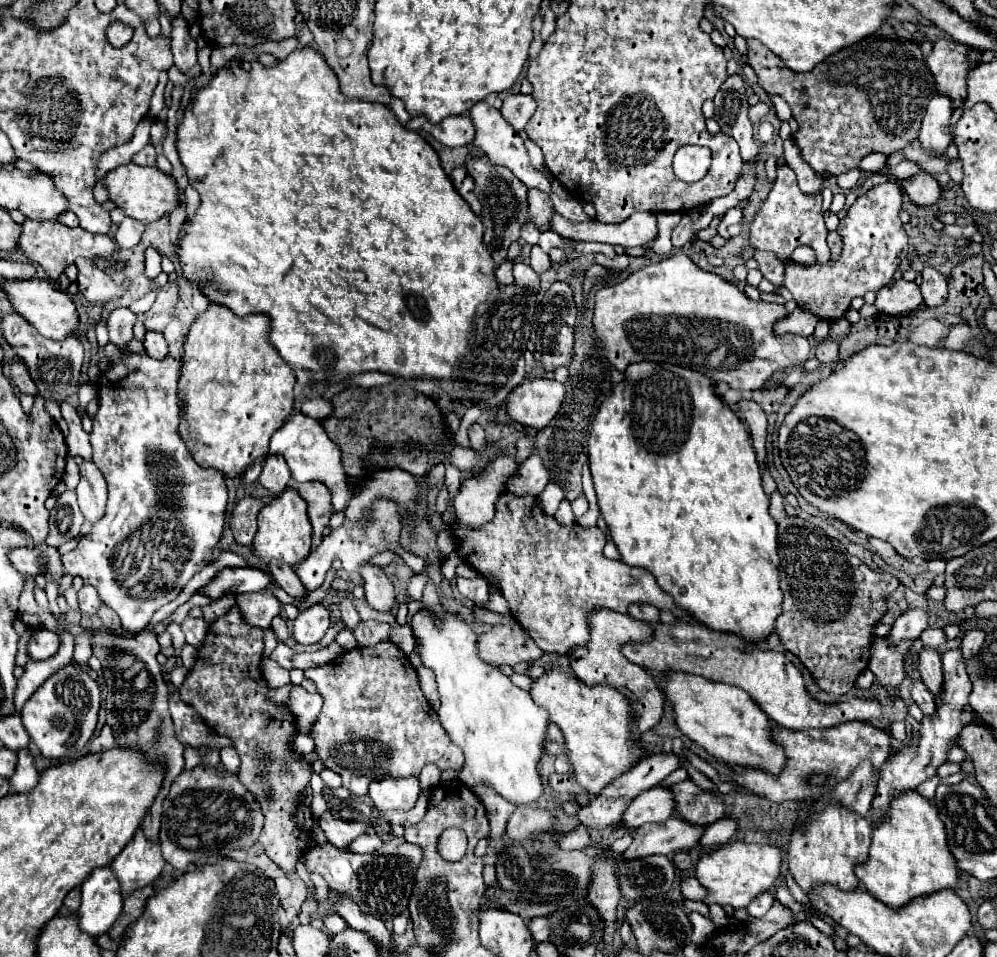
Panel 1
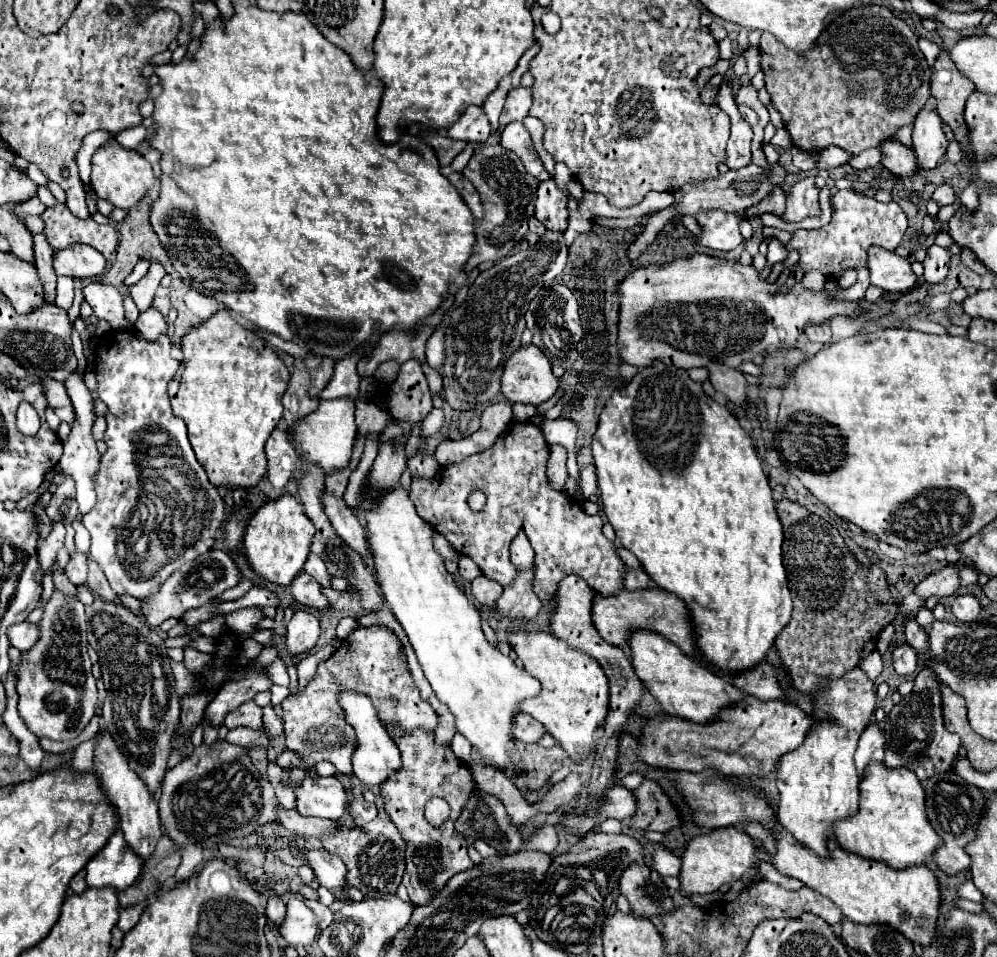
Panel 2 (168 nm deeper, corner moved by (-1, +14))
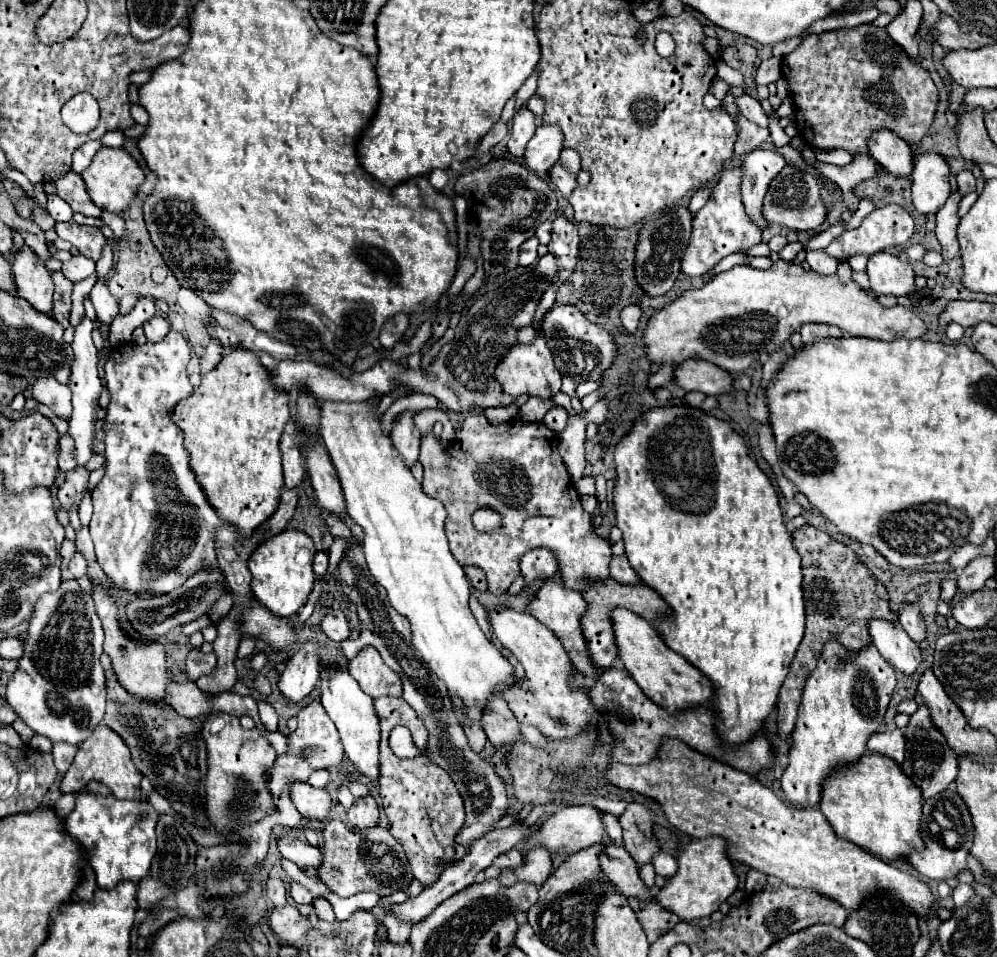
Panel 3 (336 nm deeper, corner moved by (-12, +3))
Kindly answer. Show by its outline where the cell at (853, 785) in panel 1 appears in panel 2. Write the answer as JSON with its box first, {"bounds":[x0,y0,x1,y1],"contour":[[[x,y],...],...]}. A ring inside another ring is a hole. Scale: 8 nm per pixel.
{"bounds":[855,722,885,778],"contour":[[[873,722],[861,734],[859,746],[857,746],[857,752],[855,752],[855,766],[857,766],[859,778],[865,774],[865,768],[869,766],[869,762],[873,758],[877,758],[877,762],[883,762],[883,748],[885,748],[883,730]]]}

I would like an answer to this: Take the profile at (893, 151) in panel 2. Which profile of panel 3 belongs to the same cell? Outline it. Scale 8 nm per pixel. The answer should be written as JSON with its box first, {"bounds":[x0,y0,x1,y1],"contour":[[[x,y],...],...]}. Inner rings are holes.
{"bounds":[868,129,914,177],"contour":[[[880,129],[870,135],[868,153],[886,171],[892,171],[892,175],[908,177],[912,173],[914,161],[912,161],[912,151],[908,143],[888,129]]]}

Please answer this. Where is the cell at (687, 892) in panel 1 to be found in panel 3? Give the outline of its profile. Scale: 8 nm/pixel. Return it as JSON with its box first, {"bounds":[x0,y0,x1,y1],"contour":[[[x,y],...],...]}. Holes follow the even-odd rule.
{"bounds":[652,851,676,877],"contour":[[[658,851],[654,857],[652,857],[652,867],[656,871],[656,875],[662,875],[662,877],[668,877],[668,875],[674,875],[676,873],[676,859],[664,851]]]}

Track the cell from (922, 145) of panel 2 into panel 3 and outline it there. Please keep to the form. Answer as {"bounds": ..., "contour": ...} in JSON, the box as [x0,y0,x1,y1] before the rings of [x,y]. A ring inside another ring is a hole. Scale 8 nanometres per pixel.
{"bounds":[912,153,950,215],"contour":[[[938,153],[920,155],[912,171],[912,203],[918,213],[930,215],[950,197],[950,165]]]}

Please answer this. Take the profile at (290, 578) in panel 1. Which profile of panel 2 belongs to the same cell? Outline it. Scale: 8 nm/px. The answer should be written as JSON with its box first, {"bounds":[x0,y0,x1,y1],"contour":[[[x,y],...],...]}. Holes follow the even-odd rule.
{"bounds":[291,572,329,612],"contour":[[[299,572],[293,582],[291,582],[291,594],[295,596],[295,600],[303,606],[311,606],[319,612],[327,612],[329,602],[321,592],[321,586],[317,584],[317,580],[313,580],[313,576],[309,576],[307,572]]]}

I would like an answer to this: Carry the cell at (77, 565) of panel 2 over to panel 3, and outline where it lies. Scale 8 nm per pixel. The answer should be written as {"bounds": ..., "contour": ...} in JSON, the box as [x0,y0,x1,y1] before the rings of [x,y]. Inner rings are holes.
{"bounds":[68,551,86,579],"contour":[[[76,551],[74,557],[72,557],[70,563],[68,563],[68,569],[72,571],[72,575],[74,575],[76,579],[82,577],[82,575],[86,575],[86,559]]]}

